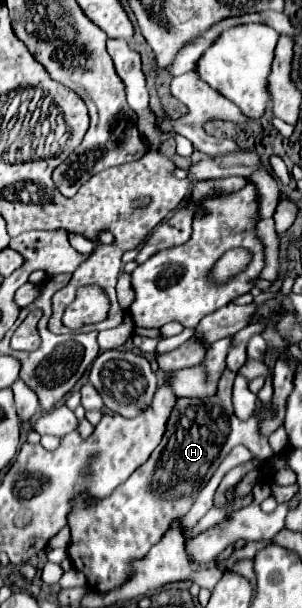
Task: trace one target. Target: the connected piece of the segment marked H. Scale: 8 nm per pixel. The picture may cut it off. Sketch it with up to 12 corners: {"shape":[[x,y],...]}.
{"shape":[[218,393],[180,397],[150,459],[68,515],[68,555],[110,591],[190,511],[256,419]]}

